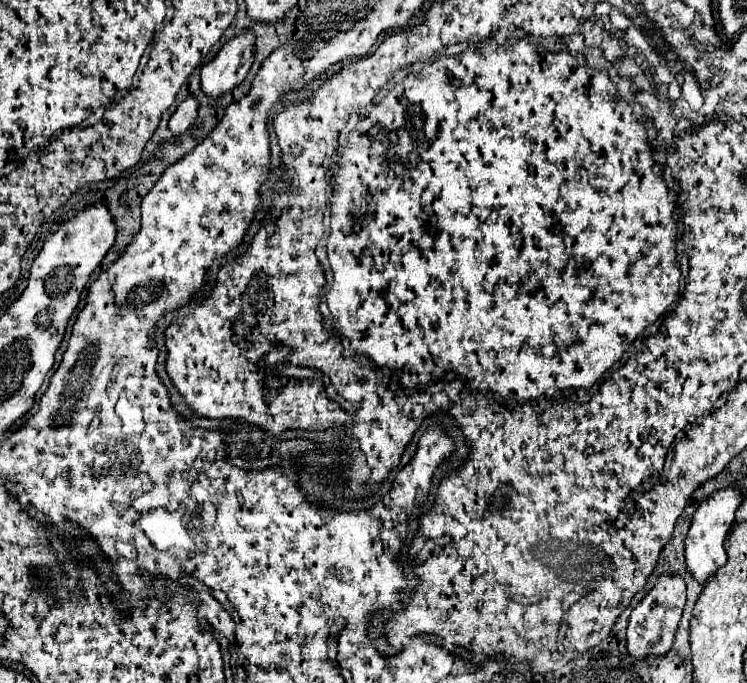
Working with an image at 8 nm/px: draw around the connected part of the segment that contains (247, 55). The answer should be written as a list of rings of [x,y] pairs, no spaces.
[[[242,31],[240,35],[226,41],[218,55],[200,71],[202,91],[210,97],[218,97],[240,85],[250,71],[252,53],[254,53],[252,31]]]

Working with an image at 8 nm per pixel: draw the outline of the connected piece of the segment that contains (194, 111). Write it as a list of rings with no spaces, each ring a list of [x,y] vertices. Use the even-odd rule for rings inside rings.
[[[192,95],[176,107],[176,111],[168,121],[168,127],[172,133],[184,133],[196,121],[196,117],[198,117],[198,99]]]

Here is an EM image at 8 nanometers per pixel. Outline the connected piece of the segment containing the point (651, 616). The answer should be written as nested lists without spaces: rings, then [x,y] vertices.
[[[668,573],[658,577],[656,585],[646,593],[646,597],[632,609],[628,623],[628,653],[634,659],[644,659],[648,655],[666,655],[672,647],[676,627],[682,617],[686,603],[686,583],[680,575]]]

